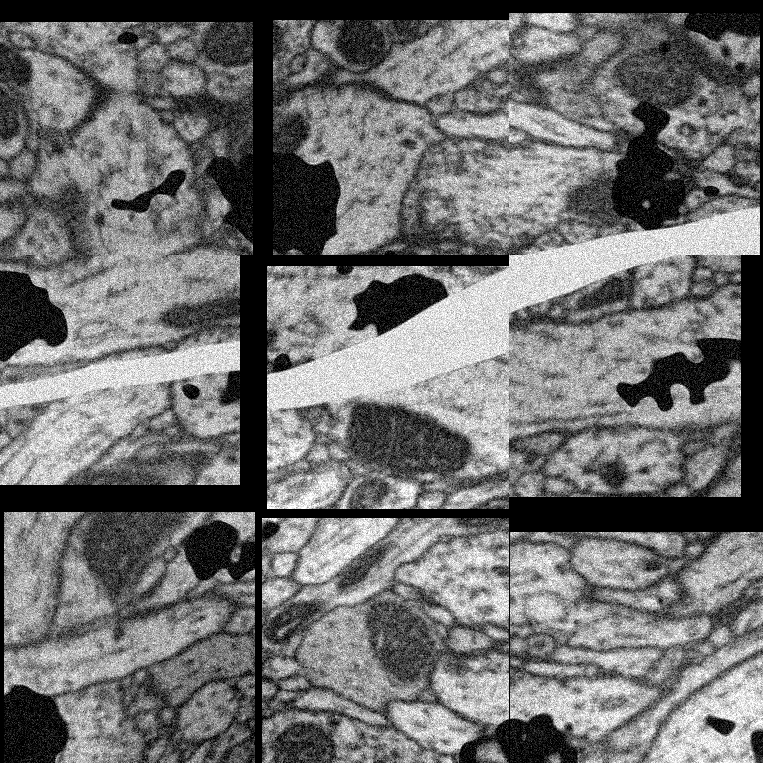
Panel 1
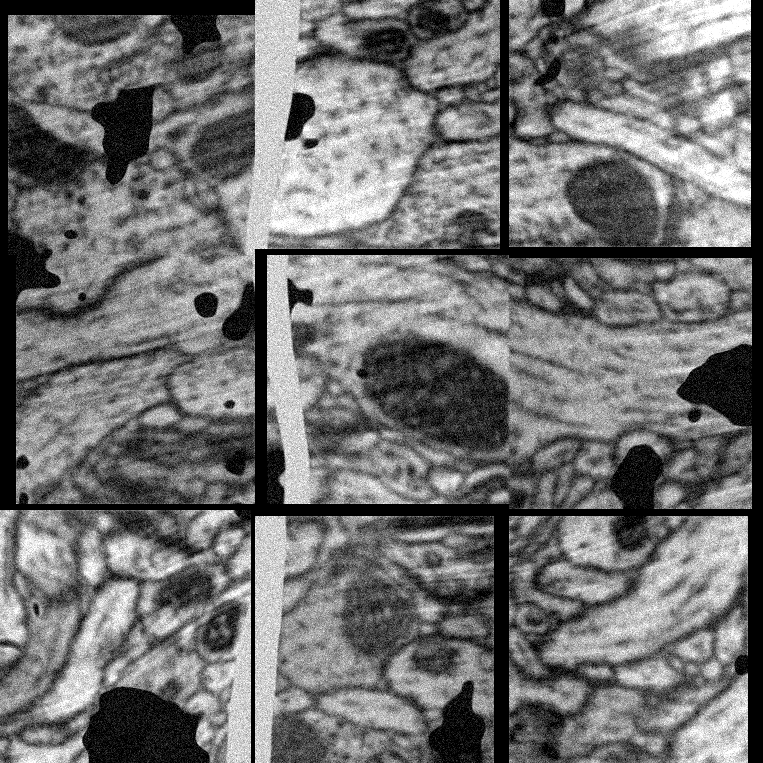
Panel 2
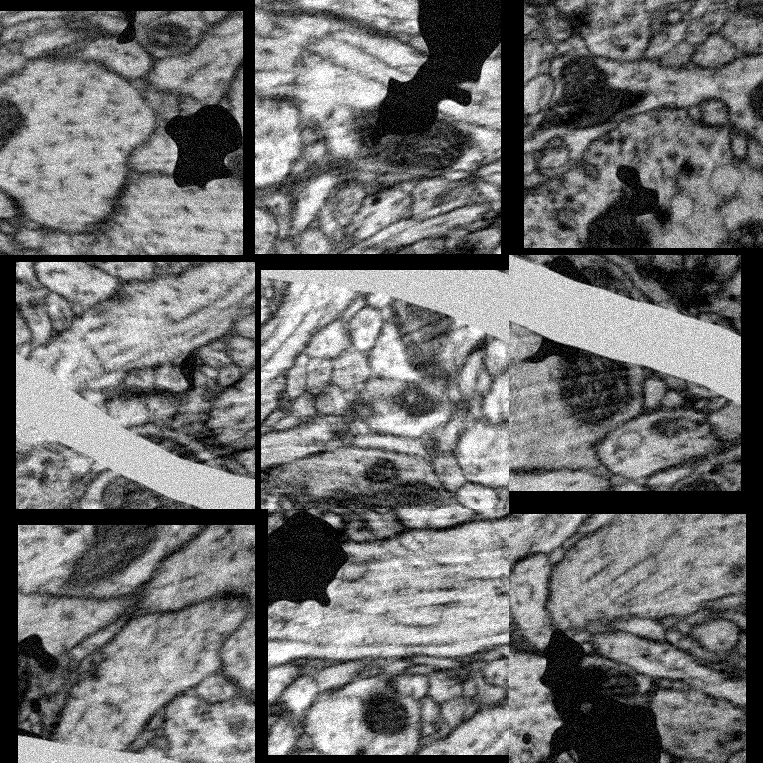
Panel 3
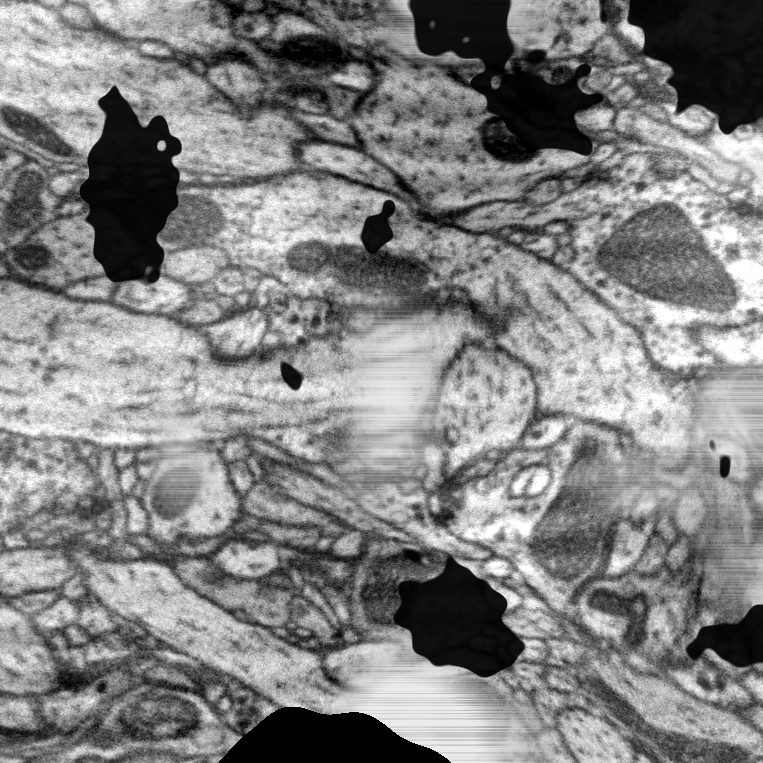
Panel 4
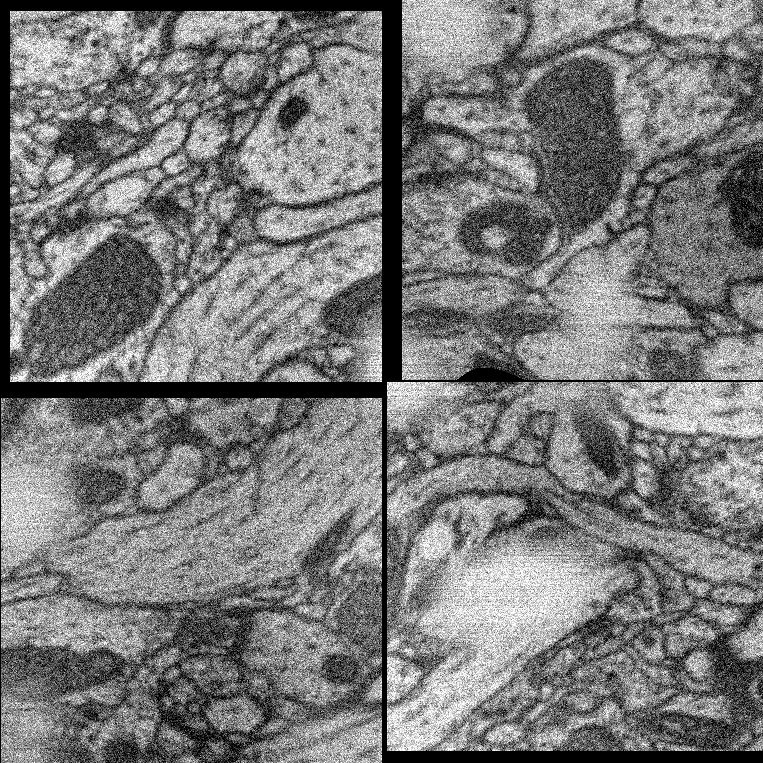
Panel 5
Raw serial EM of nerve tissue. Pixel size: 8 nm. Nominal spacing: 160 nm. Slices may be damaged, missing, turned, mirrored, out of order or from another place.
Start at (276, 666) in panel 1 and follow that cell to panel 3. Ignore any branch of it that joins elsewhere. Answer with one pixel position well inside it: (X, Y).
(474, 497)

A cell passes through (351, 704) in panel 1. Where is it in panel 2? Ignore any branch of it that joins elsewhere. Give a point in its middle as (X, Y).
(295, 700)

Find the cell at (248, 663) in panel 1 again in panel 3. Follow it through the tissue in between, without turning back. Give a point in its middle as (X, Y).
(340, 486)

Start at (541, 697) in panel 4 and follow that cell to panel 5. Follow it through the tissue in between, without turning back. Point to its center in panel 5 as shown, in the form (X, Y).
(521, 318)

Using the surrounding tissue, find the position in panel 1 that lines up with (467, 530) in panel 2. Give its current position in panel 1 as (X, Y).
(463, 537)

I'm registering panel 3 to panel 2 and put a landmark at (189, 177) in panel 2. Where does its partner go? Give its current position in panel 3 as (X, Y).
(745, 129)

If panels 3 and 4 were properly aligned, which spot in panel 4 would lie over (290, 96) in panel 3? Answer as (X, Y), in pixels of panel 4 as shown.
(458, 372)

